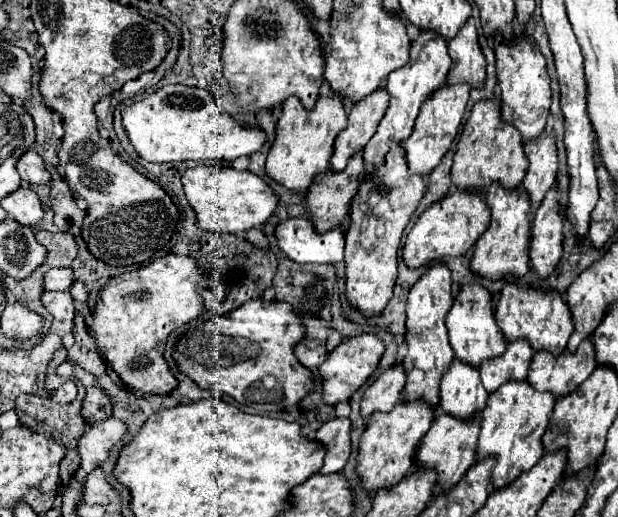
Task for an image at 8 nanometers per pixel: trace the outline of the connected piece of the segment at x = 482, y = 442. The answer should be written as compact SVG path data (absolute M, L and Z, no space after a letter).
M506 382L490 394L488 404L482 410L482 432L478 436L476 460L496 460L490 474L492 488L506 488L510 480L516 480L540 460L544 454L542 436L546 432L552 408L554 396L550 392L536 392L528 382Z

